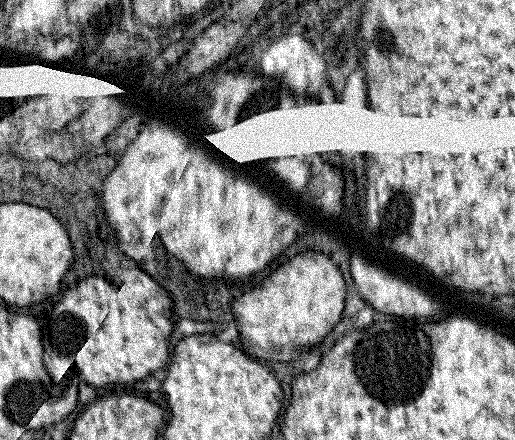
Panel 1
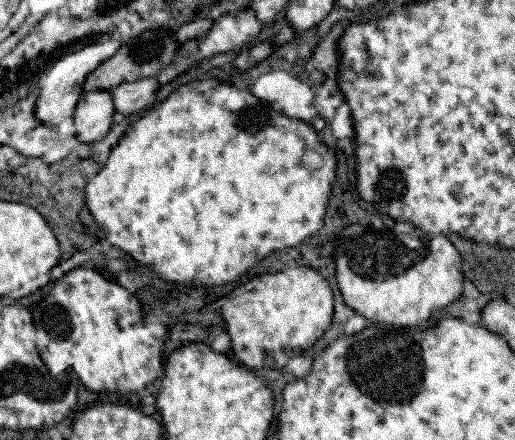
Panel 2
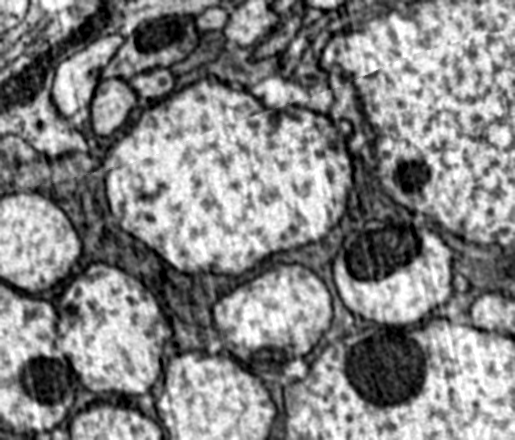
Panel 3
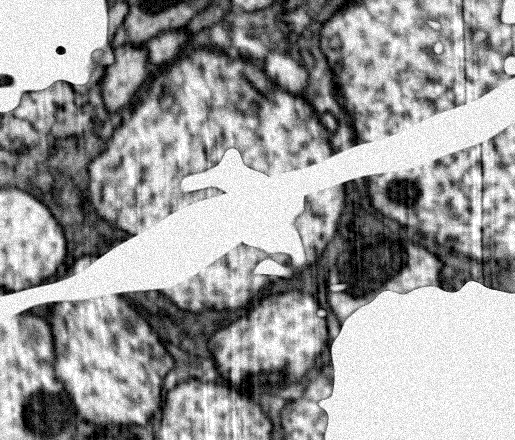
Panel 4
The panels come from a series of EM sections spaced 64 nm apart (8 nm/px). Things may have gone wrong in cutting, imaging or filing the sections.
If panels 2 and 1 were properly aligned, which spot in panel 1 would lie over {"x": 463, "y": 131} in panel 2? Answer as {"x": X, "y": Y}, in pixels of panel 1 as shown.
{"x": 475, "y": 114}

